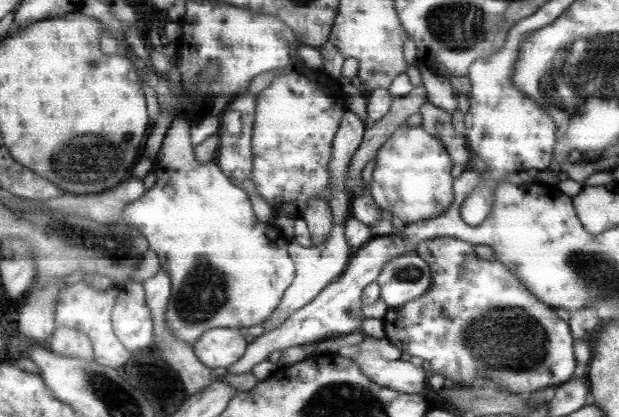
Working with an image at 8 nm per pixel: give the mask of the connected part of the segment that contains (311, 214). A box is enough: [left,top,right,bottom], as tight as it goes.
[300,196,335,246]

